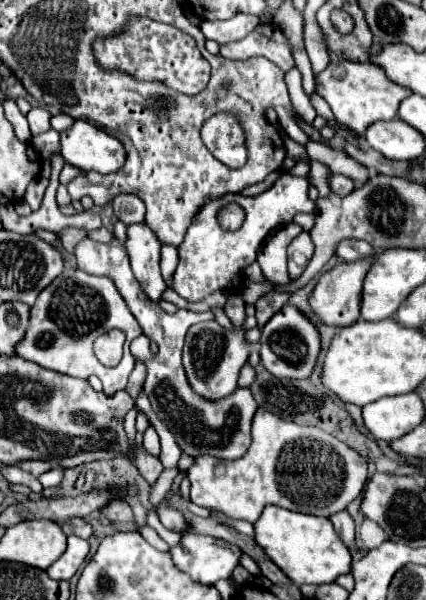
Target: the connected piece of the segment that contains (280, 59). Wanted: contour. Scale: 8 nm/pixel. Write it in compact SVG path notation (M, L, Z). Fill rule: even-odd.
M260 23L252 33L248 33L240 41L232 41L220 47L220 55L226 59L248 59L248 57L266 57L282 71L294 69L294 49L286 35L268 23Z

